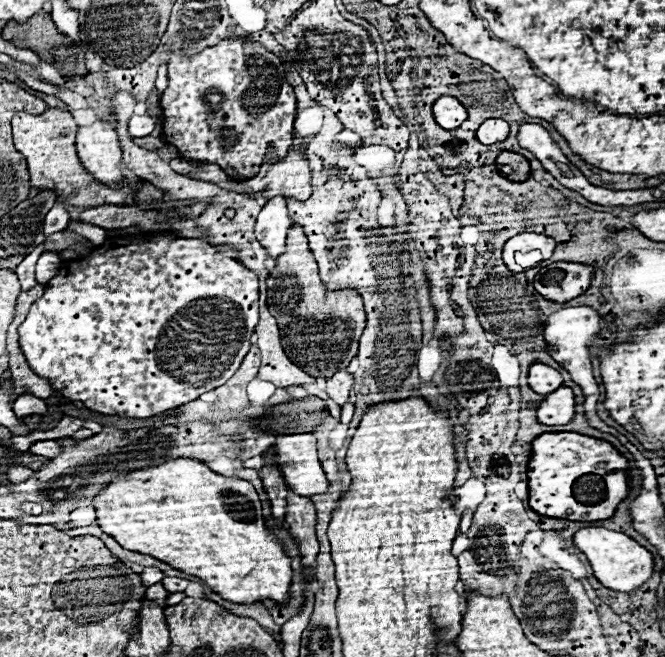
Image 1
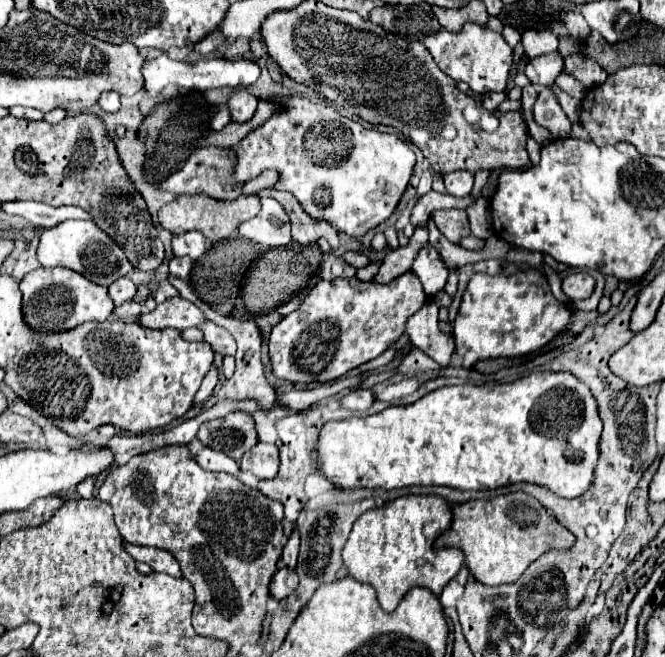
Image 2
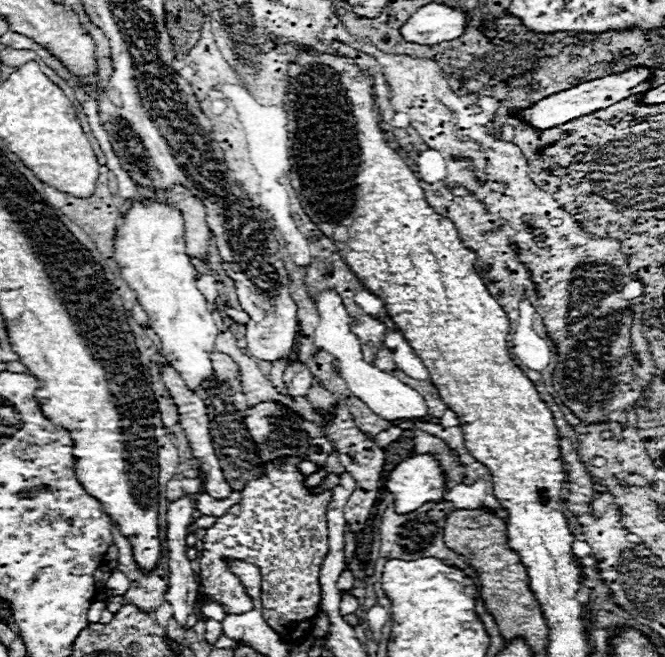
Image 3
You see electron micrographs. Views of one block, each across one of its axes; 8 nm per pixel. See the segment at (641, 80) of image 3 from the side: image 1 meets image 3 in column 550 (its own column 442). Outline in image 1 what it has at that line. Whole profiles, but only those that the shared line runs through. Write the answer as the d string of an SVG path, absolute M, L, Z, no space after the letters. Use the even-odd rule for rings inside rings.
M440 96L434 106L434 118L436 122L446 128L446 130L454 130L454 128L460 128L460 124L468 118L466 114L466 108L452 96Z

